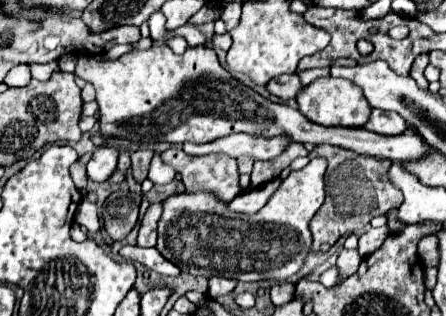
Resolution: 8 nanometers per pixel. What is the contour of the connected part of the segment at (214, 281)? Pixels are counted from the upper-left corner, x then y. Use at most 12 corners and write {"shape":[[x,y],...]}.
{"shape":[[214,276],[208,296],[218,298],[236,288],[236,280]]}

